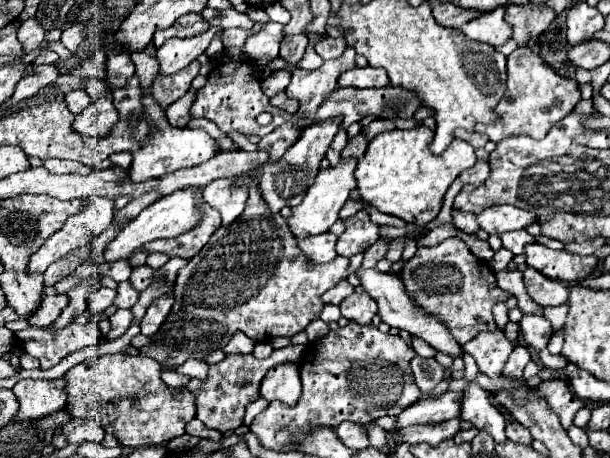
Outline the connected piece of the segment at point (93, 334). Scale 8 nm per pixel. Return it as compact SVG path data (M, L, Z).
M70 324L58 332L46 332L46 328L28 328L16 332L16 338L26 342L26 352L40 360L42 370L52 368L68 354L82 350L86 346L94 346L100 338L100 330L96 324Z

